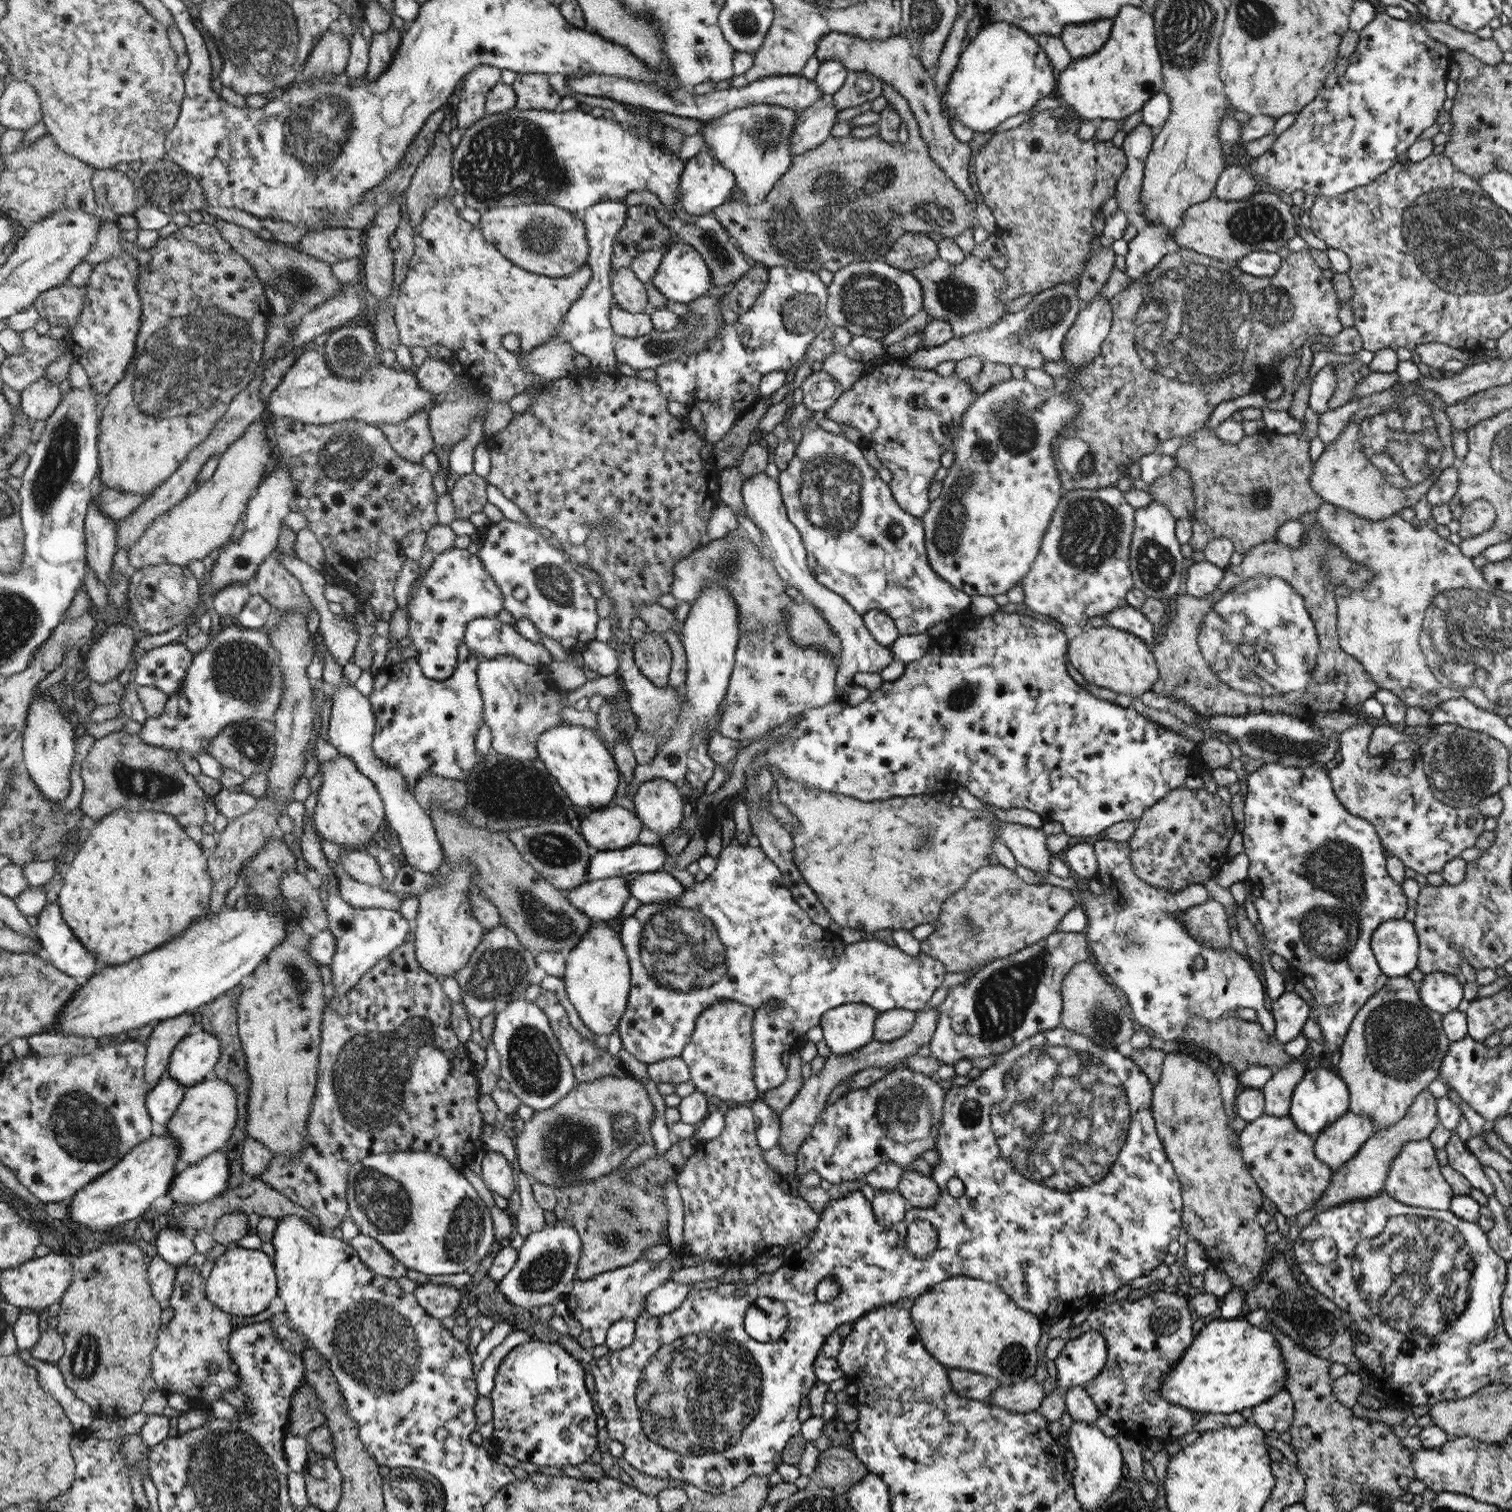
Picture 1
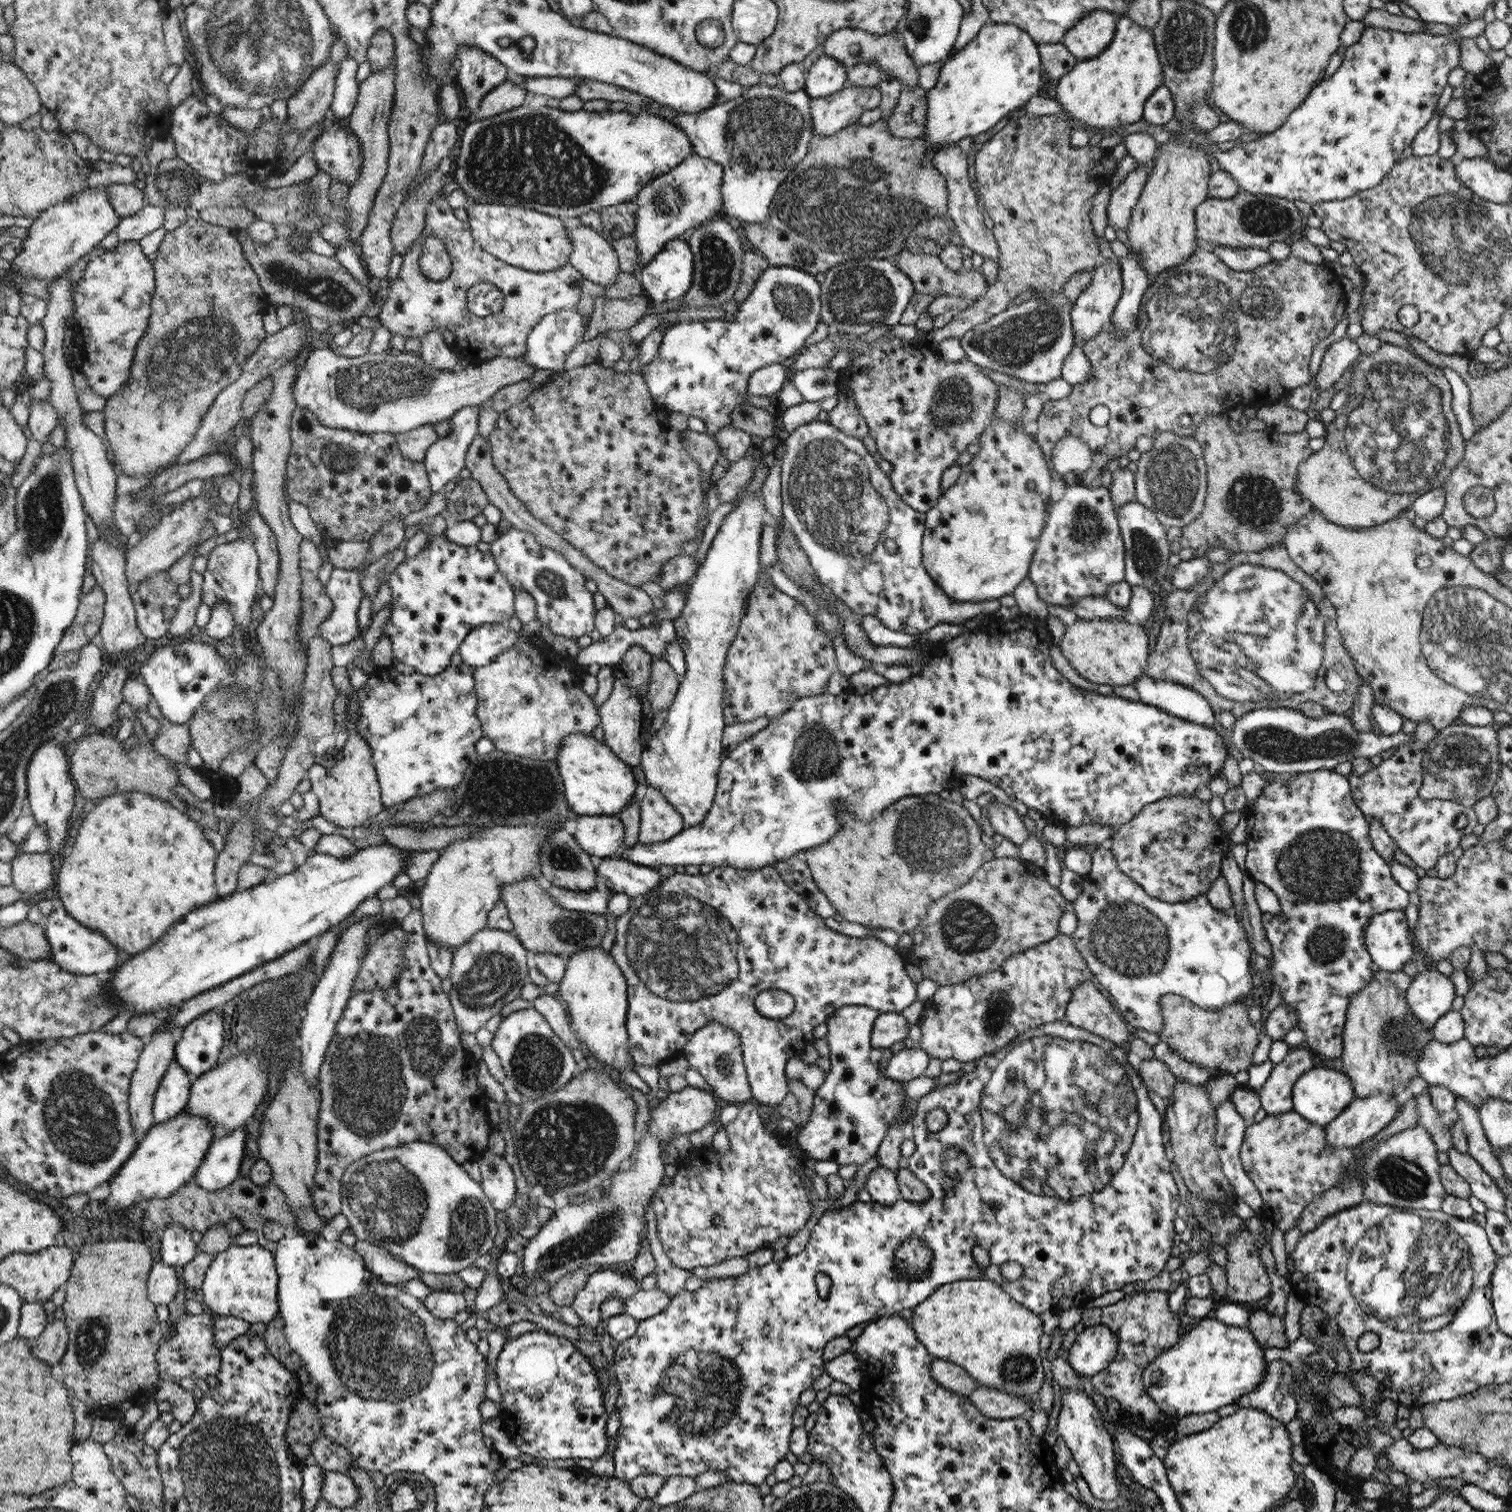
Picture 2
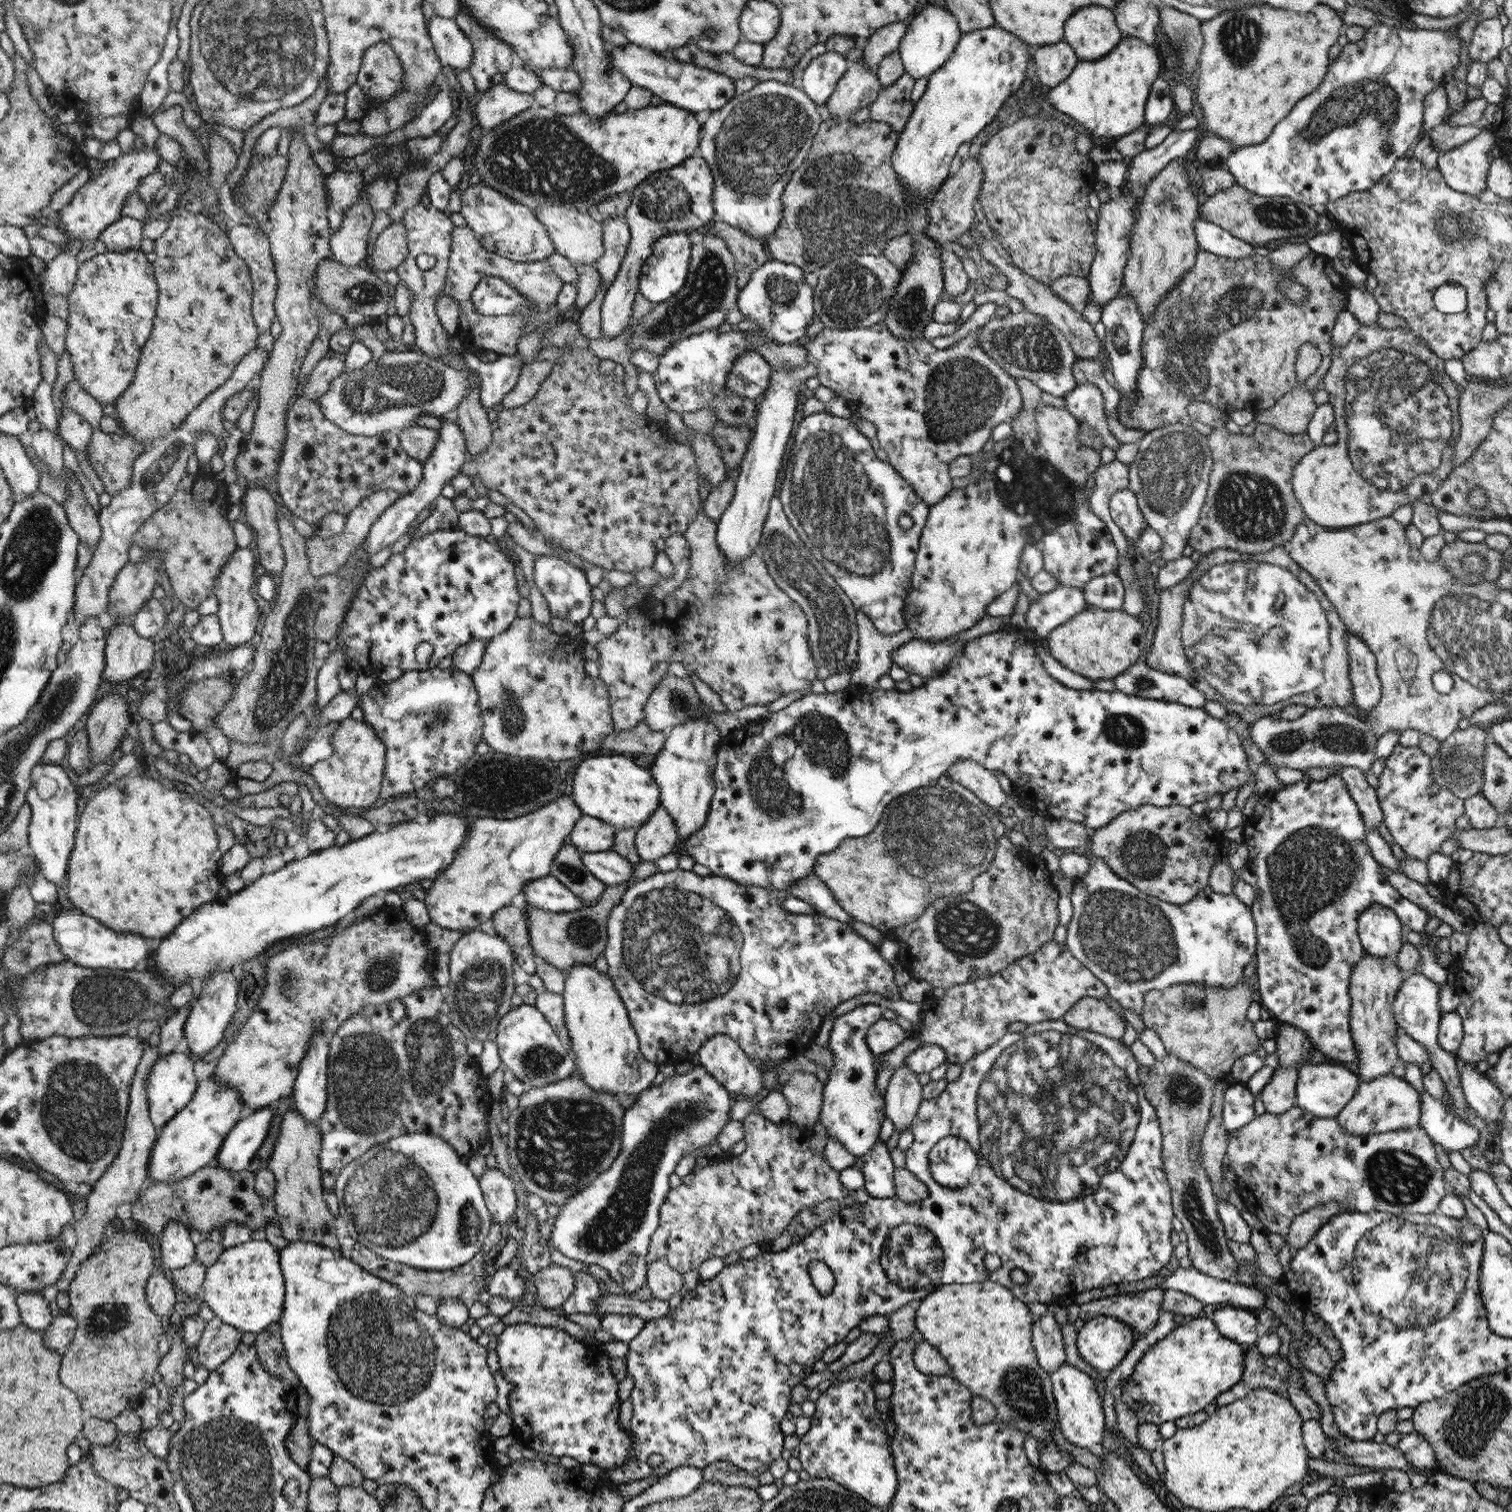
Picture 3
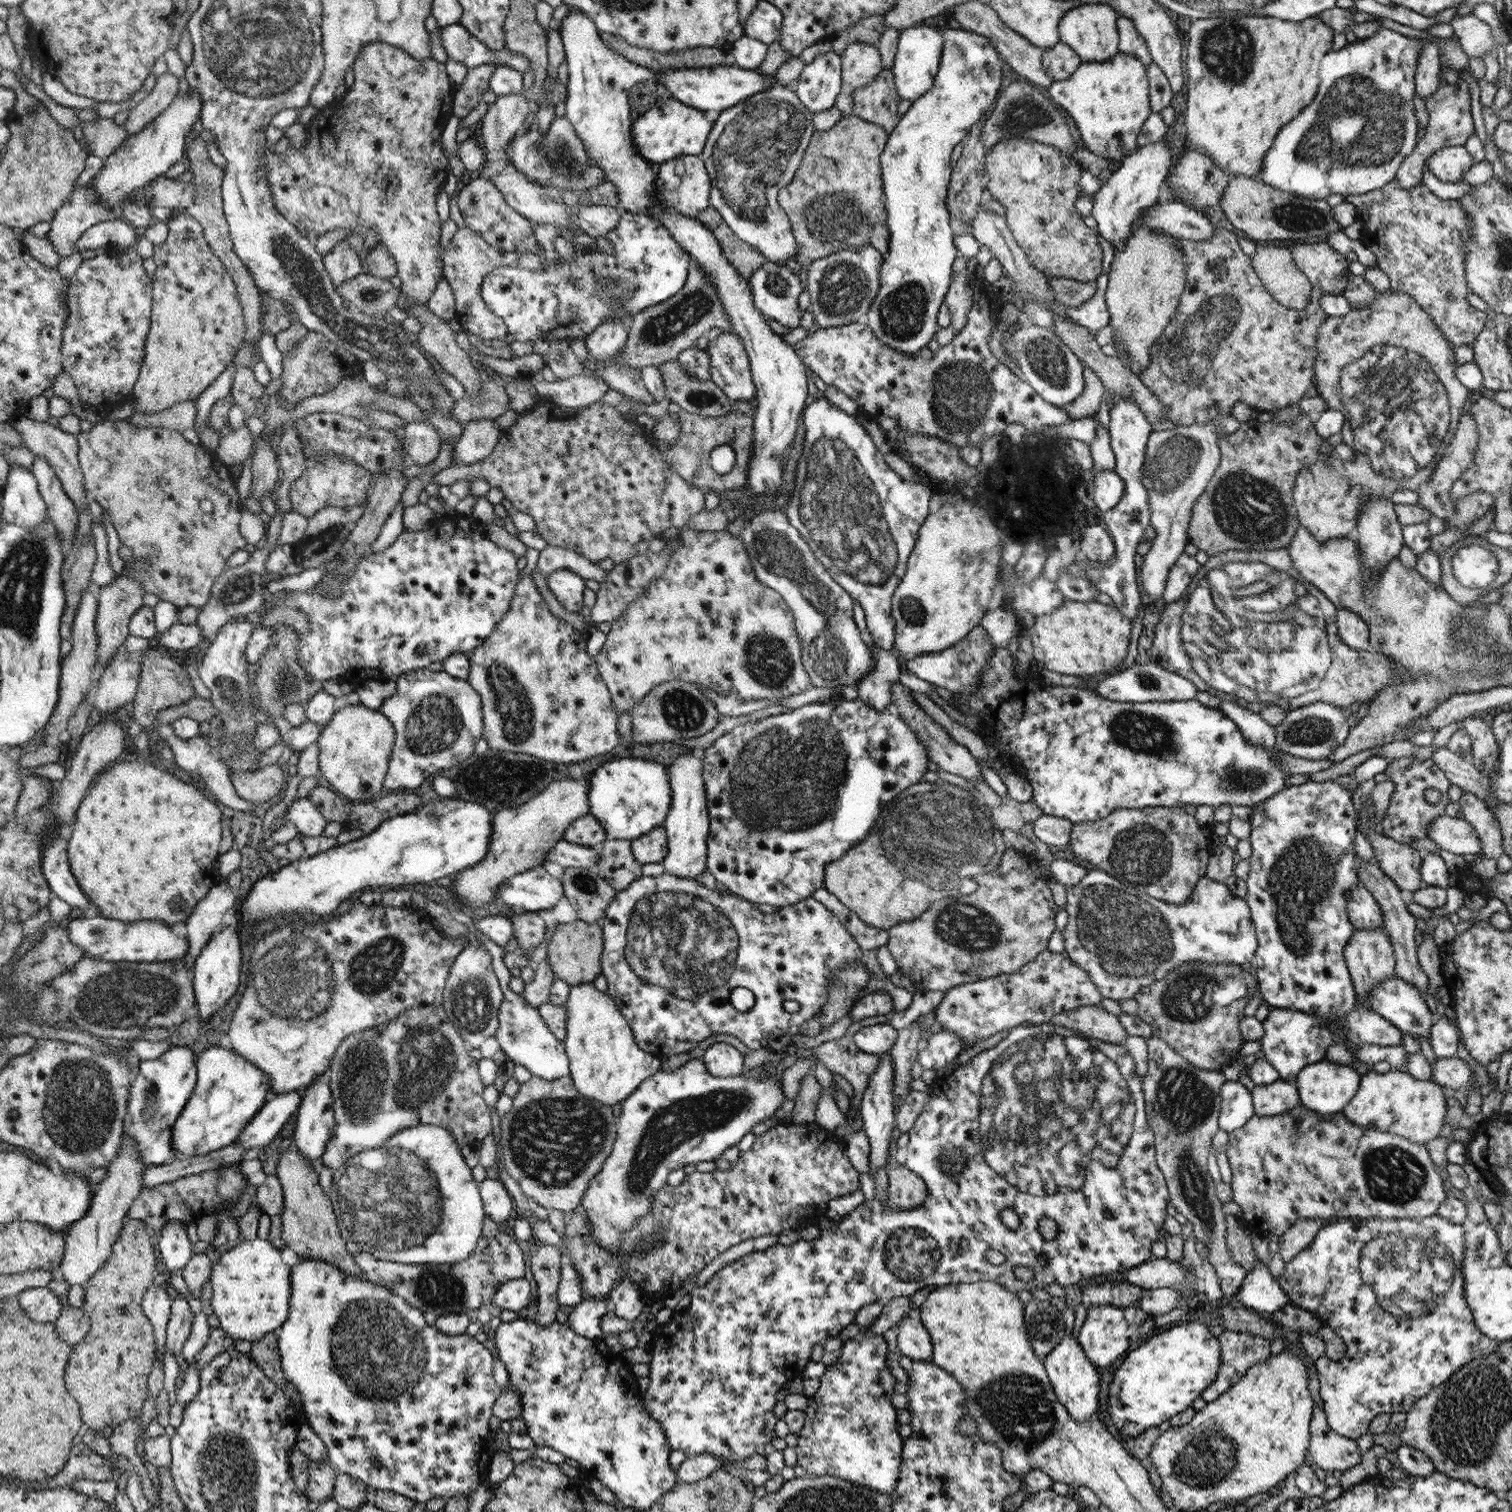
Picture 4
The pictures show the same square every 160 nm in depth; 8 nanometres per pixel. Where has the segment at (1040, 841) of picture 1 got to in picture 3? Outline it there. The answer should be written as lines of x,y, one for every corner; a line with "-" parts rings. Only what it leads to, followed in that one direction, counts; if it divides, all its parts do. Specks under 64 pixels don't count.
972,761
954,763
946,777
968,788
989,808
998,809
1002,804
1009,803
1009,795
1002,790
998,777

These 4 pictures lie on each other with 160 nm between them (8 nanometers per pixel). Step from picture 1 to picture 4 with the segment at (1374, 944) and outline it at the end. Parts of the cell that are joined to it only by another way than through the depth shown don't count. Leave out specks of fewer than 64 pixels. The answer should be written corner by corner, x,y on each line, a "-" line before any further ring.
1353,886
1347,892
1347,913
1353,928
1372,930
1383,927
1383,914
1372,893
1361,886

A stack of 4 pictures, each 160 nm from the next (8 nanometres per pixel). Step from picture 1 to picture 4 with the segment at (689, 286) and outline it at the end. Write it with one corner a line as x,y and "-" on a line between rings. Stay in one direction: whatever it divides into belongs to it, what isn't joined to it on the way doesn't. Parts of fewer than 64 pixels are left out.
621,210
620,223
618,223
618,227
616,227
614,231
610,231
606,238
613,244
616,252
615,256
608,256
608,254
599,251
598,246
594,244
594,249
590,248
590,251
586,251
586,253
576,251
572,261
569,262
562,260
562,263
558,263
558,265
554,265
554,267
547,266
544,270
541,270
541,272
532,272
527,268
508,266
496,268
494,271
491,271
483,281
483,301
488,307
490,307
494,315
497,315
498,317
500,316
502,324
507,325
508,333
512,334
516,340
515,342
520,341
521,343
527,343
528,341
534,341
536,338
540,338
540,336
546,336
548,340
566,339
568,341
573,341
585,340
588,335
594,332
595,328
598,327
600,323
603,323
604,319
607,319
612,315
620,315
622,320
626,320
626,318
630,318
632,320
632,316
636,313
643,311
649,306
654,306
655,304
660,304
661,302
668,300
668,298
671,298
674,294
677,294
680,290
682,290
682,288
684,288
684,284
687,282
691,257
684,252
683,246
680,245
672,234
668,232
668,230
664,228
664,226
656,219
652,219
650,216
624,212

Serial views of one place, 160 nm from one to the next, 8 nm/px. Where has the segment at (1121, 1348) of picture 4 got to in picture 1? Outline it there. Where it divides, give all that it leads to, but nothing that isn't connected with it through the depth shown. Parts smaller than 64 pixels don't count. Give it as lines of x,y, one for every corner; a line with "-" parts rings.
1090,1329
1079,1337
1067,1341
1057,1358
1051,1362
1052,1375
1055,1379
1051,1379
1050,1392
1045,1395
1042,1404
1039,1406
1039,1411
1046,1422
1054,1422
1062,1416
1064,1410
1067,1410
1064,1400
1069,1388
1083,1386
1090,1382
1097,1374
1100,1374
1106,1359
1107,1344
1105,1338
1096,1330

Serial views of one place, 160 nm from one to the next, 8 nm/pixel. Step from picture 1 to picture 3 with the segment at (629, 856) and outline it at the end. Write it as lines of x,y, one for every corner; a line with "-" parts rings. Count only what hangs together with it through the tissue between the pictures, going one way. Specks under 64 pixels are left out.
1026,627
1017,633
998,631
968,641
959,657
951,660
941,675
926,678
923,685
914,687
910,692
898,689
884,690
876,688
868,694
854,694
852,698
846,690
836,693
817,693
814,690
800,700
779,712
769,714
760,722
735,729
725,738
719,750
719,764
716,766
716,794
712,799
711,812
707,816
703,830
696,832
687,840
683,852
692,856
695,862
710,868
712,874
725,876
743,884
758,888
790,891
800,879
814,873
816,860
820,855
836,851
844,838
860,838
870,834
876,824
884,819
886,808
895,798
904,796
911,790
936,786
938,778
946,776
950,767
958,761
972,761
990,773
1002,773
1018,786
1026,785
1030,800
1034,801
1033,810
1046,818
1068,819
1082,824
1092,831
1103,828
1121,812
1132,810
1142,805
1167,807
1180,805
1187,807
1210,800
1215,794
1226,794
1229,790
1237,791
1252,778
1256,779
1256,768
1253,768
1249,757
1243,750
1238,731
1230,730
1223,719
1216,719
1204,708
1191,708
1179,703
1153,700
1130,696
1119,691
1103,692
1098,689
1077,690
1069,688
1054,679
1042,665
1034,648
1037,636

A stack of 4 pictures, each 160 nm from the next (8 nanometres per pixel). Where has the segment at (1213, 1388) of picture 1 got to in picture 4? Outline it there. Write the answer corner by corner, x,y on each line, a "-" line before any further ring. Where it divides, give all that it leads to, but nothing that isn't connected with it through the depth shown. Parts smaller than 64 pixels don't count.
1186,1320
1168,1330
1157,1330
1130,1349
1130,1353
1116,1369
1108,1402
1109,1412
1117,1432
1126,1433
1130,1438
1136,1438
1147,1428
1158,1427
1162,1422
1170,1420
1186,1408
1192,1407
1192,1402
1201,1397
1201,1392
1216,1380
1221,1365
1220,1341
1213,1335
1210,1328
1200,1322

